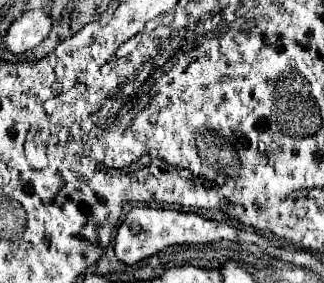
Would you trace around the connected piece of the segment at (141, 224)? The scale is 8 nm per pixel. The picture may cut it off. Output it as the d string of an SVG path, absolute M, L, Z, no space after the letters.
M138 207L138 209L132 209L132 211L126 215L124 223L120 225L120 229L118 229L118 233L116 233L116 239L114 239L114 249L116 249L116 257L118 257L122 263L126 263L126 265L134 265L134 263L142 261L144 257L150 257L152 253L158 253L158 251L162 251L162 249L166 249L166 247L170 247L170 245L182 245L182 243L188 243L188 245L198 245L198 243L214 243L214 241L220 241L220 239L230 239L230 241L236 241L238 231L244 230L234 229L234 227L230 227L230 225L226 225L226 223L220 223L220 221L204 219L204 217L202 217L202 215L198 215L198 213L182 213L182 211L176 211L176 209L152 209L152 207Z

